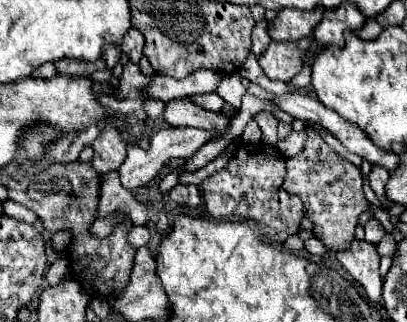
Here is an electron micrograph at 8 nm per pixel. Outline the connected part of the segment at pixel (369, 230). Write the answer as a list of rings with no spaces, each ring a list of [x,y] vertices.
[[[375,217],[365,223],[365,241],[377,245],[383,235],[385,235],[385,229],[383,229],[383,225]]]

